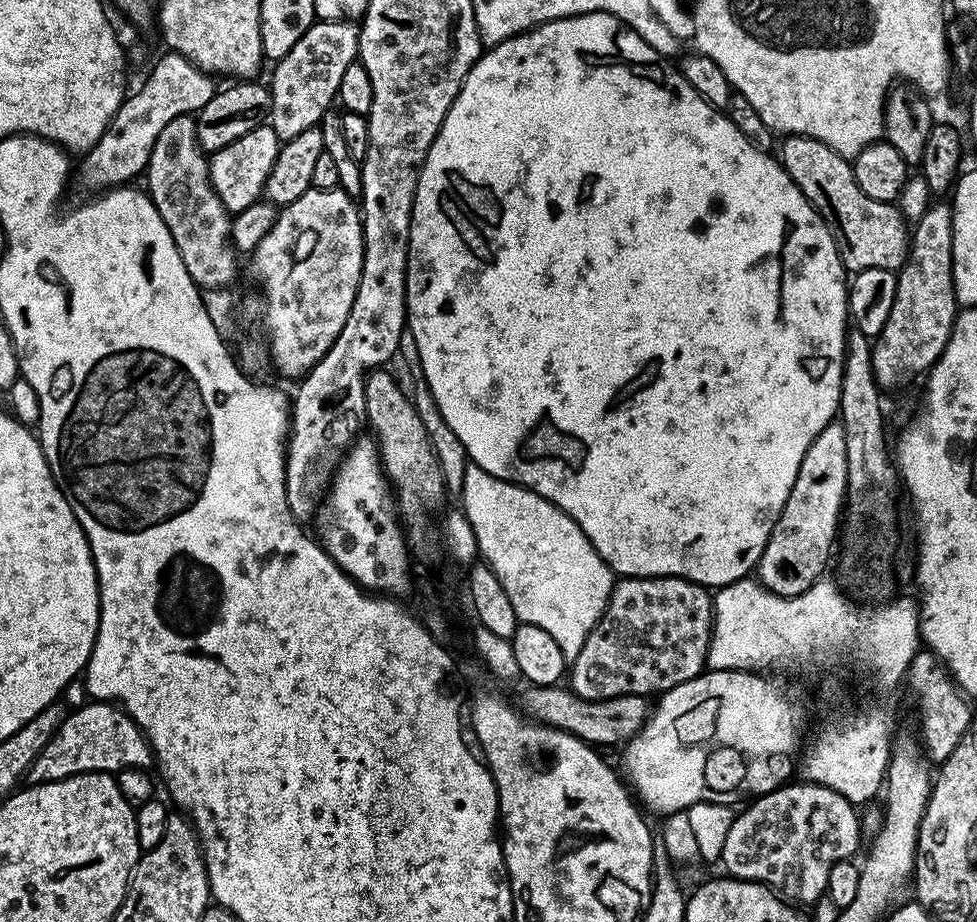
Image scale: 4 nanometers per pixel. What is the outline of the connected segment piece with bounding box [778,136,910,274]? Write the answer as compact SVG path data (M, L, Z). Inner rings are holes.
M785 136L779 141L778 159L784 165L790 178L806 194L808 201L818 210L818 214L826 222L826 226L831 228L832 237L836 239L836 249L840 255L845 269L849 273L855 274L862 270L890 270L896 272L904 264L904 259L908 257L908 242L910 239L910 228L906 223L903 213L899 207L892 202L878 202L878 198L870 198L870 194L865 194L862 186L854 178L849 157L840 156L830 146L818 142L809 136Z

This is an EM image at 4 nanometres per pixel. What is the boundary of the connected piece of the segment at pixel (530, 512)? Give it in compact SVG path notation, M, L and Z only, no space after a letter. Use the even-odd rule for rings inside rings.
M469 463L467 467L468 469L464 472L464 481L460 484L460 500L464 503L462 505L464 517L467 518L470 526L474 530L476 546L483 563L489 564L494 570L494 574L498 576L498 582L502 582L502 587L506 590L506 594L514 606L514 614L516 615L517 621L522 624L542 626L542 630L546 630L550 634L550 638L554 638L554 642L558 642L558 650L562 650L565 661L571 662L576 660L578 658L578 650L582 650L582 642L586 642L590 630L594 630L594 626L602 618L602 614L608 605L608 599L612 593L612 585L614 583L612 569L600 557L598 550L594 550L590 538L586 538L586 534L582 534L580 527L558 506L554 506L546 498L534 494L529 488L523 488L520 484L511 484L509 480L494 478L494 474L486 474L486 470L482 470L474 463Z

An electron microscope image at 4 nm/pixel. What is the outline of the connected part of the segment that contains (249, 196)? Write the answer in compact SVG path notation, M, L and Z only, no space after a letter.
M268 122L257 125L248 134L242 135L237 141L230 142L224 149L211 153L208 161L208 173L212 179L218 198L226 206L230 214L240 213L251 204L259 201L264 195L266 178L274 166L274 158L278 158L281 141Z

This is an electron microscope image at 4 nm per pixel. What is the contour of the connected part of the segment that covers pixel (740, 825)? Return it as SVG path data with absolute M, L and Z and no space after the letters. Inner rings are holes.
M785 783L765 796L755 797L745 812L737 811L726 836L719 863L733 880L757 880L775 890L783 899L796 906L812 904L828 890L830 870L840 860L852 860L860 844L862 824L857 809L842 794L821 784Z

